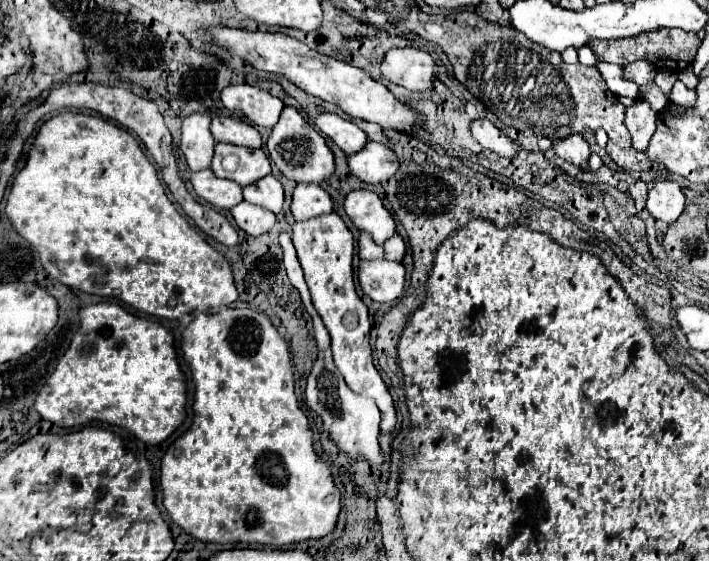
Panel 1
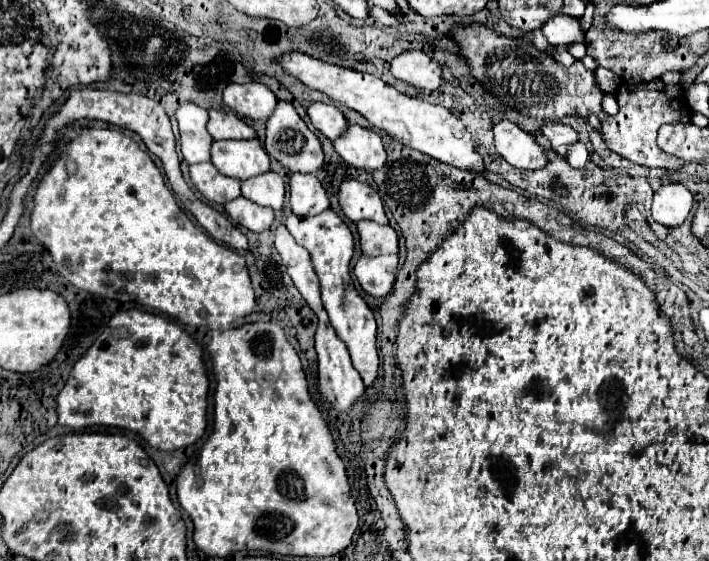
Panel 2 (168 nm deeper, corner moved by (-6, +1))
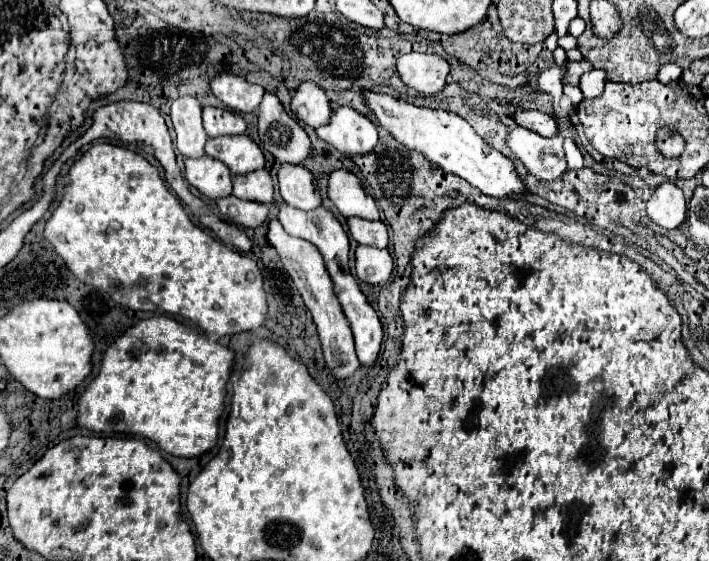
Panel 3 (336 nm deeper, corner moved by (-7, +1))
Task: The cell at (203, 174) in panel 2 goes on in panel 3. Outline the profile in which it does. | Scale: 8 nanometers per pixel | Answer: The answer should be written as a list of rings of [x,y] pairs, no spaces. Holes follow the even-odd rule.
[[[187,158],[185,160],[185,178],[193,188],[197,188],[203,196],[217,200],[229,196],[233,190],[233,178],[225,164],[215,158]]]

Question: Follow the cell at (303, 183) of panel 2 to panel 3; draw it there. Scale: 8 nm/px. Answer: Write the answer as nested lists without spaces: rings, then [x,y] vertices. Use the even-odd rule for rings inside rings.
[[[283,164],[277,172],[279,192],[289,206],[299,210],[315,210],[321,206],[321,194],[315,186],[313,174],[305,166]]]

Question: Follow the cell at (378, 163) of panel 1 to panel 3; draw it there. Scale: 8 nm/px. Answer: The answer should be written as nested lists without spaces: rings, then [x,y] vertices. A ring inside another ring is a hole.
[[[347,106],[333,110],[329,124],[317,128],[317,136],[347,156],[365,156],[379,140],[375,124]]]

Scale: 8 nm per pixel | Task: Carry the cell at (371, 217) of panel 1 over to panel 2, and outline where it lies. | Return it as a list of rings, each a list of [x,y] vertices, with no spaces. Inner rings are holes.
[[[344,180],[338,190],[338,202],[344,216],[352,222],[366,218],[378,224],[388,224],[378,192],[360,180]]]

